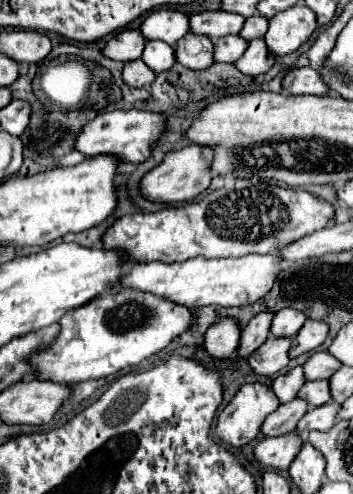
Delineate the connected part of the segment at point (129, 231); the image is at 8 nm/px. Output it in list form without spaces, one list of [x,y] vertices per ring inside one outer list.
[[[252,178],[236,180],[234,188],[218,188],[206,194],[202,200],[186,204],[186,206],[172,206],[152,214],[136,212],[122,216],[116,220],[108,232],[104,234],[104,244],[118,244],[118,248],[130,248],[134,252],[134,262],[184,262],[188,258],[204,256],[204,258],[238,258],[246,254],[270,254],[286,248],[288,244],[328,226],[334,222],[334,206],[324,198],[306,192],[306,190],[292,190],[278,186],[276,182],[262,182]]]

